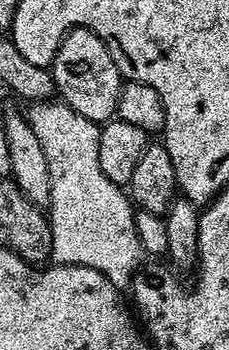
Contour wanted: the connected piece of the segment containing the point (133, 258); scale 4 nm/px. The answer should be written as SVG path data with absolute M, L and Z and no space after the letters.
M59 99L37 101L28 109L31 110L26 110L25 116L33 127L33 135L41 139L41 151L45 151L45 160L49 163L51 176L49 220L54 264L93 267L113 282L130 282L133 274L140 268L139 260L144 260L145 254L141 247L141 239L137 237L136 210L133 208L130 196L120 185L110 181L105 171L101 171L101 159L97 159L100 126L85 119L85 115L73 111L73 107L69 107Z

